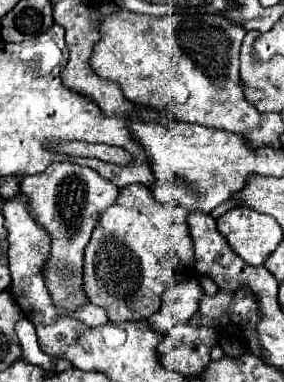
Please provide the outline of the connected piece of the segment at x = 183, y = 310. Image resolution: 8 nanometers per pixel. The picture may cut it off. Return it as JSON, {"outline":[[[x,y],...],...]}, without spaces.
{"outline":[[[194,276],[168,288],[162,296],[160,310],[148,318],[148,324],[154,330],[166,334],[172,326],[176,326],[178,322],[186,322],[196,314],[200,296],[204,296],[204,290]]]}

